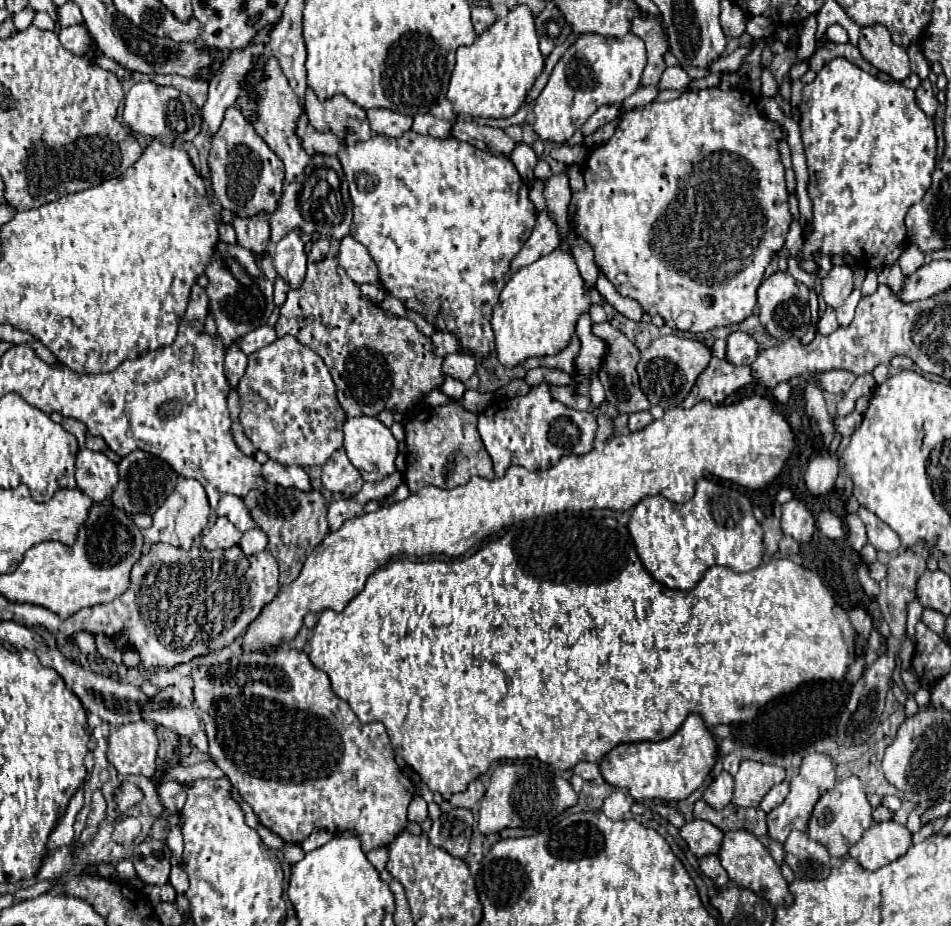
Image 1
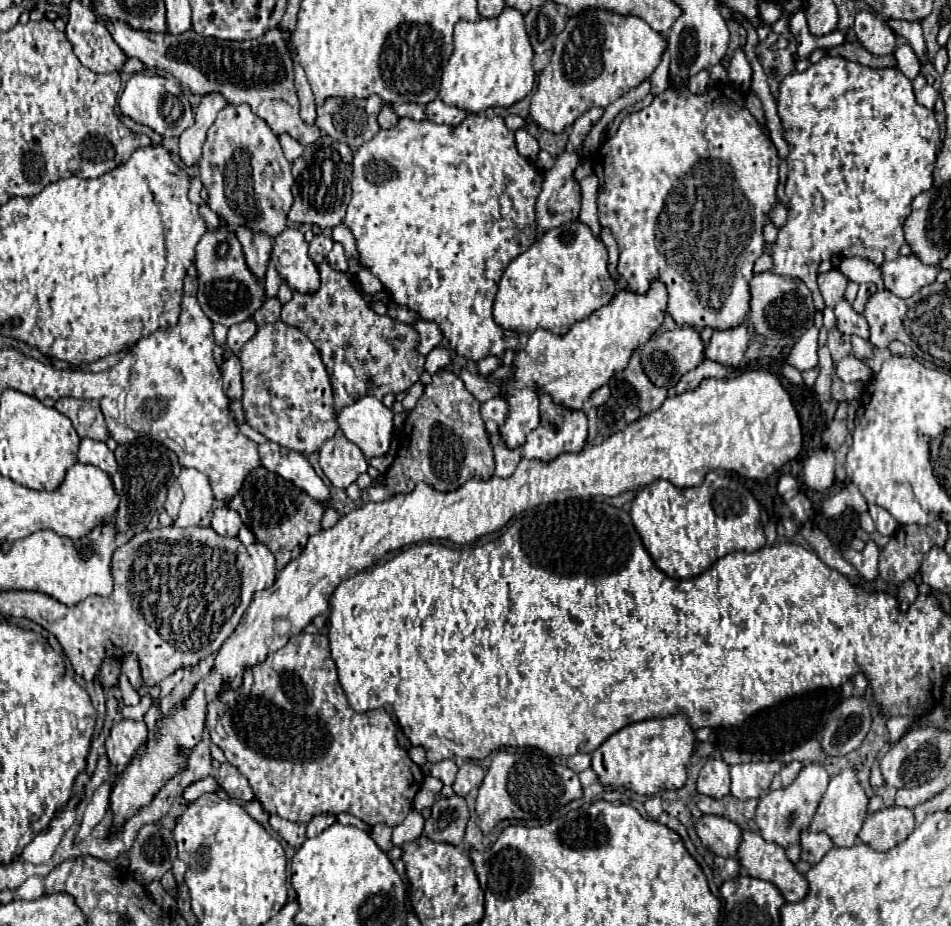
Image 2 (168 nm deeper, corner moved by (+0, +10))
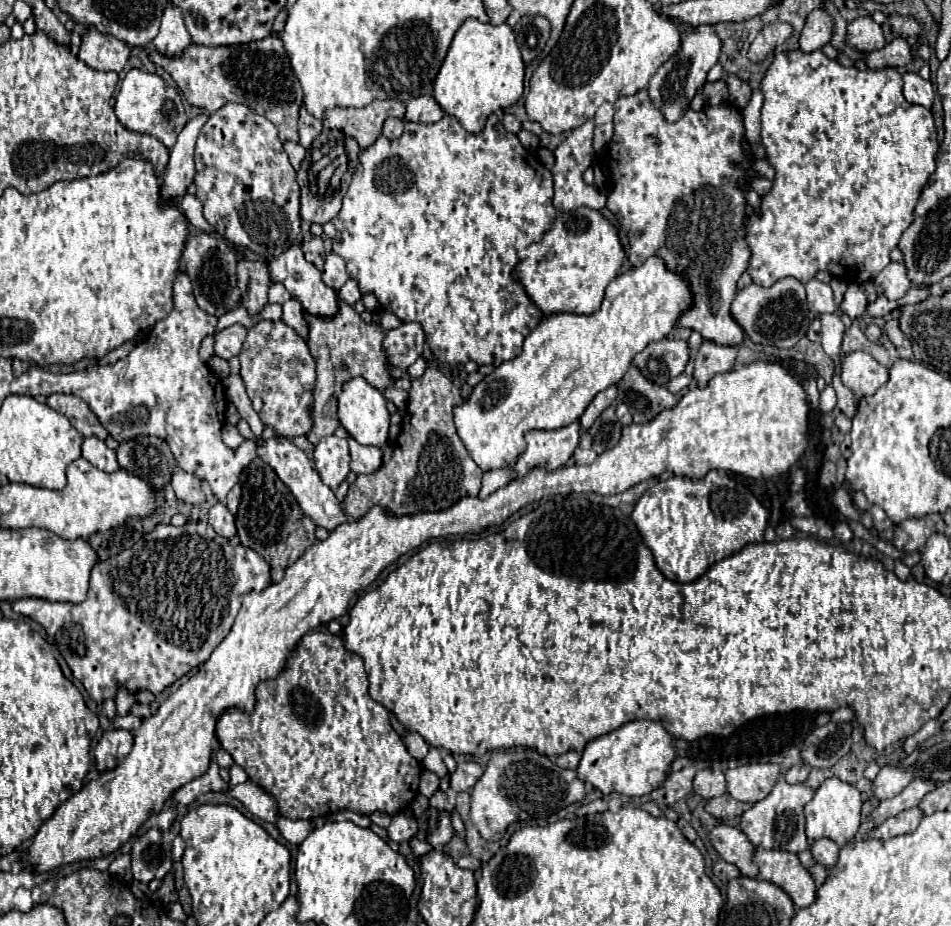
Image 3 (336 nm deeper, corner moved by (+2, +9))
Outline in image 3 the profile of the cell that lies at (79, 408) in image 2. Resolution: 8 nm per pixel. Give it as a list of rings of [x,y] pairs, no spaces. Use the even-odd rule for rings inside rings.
[[[52,394],[46,404],[52,410],[64,414],[84,438],[96,436],[100,440],[106,440],[106,436],[108,436],[106,428],[100,424],[98,416],[90,410],[90,406],[82,398],[68,396],[68,394]]]

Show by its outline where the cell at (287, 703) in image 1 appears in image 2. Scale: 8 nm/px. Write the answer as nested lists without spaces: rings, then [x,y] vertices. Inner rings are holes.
[[[298,633],[298,635],[292,635],[290,641],[278,649],[276,653],[268,655],[268,659],[252,669],[246,669],[244,671],[244,683],[240,689],[236,691],[224,691],[222,695],[218,695],[218,699],[214,699],[212,703],[208,703],[208,717],[206,717],[206,727],[210,731],[210,737],[212,737],[212,743],[216,743],[228,763],[232,763],[250,783],[252,791],[254,791],[254,797],[262,803],[262,807],[270,813],[270,815],[280,815],[284,819],[290,819],[290,821],[298,821],[298,823],[310,823],[310,819],[314,815],[320,815],[320,813],[352,813],[356,817],[360,817],[362,821],[366,821],[368,825],[376,825],[376,823],[386,823],[390,827],[394,825],[400,825],[404,821],[404,817],[410,813],[410,807],[412,807],[412,801],[414,801],[414,795],[420,791],[422,787],[422,781],[424,781],[424,773],[422,769],[410,759],[408,751],[402,749],[396,741],[396,723],[392,721],[392,717],[384,711],[384,709],[372,709],[372,711],[366,711],[366,713],[356,713],[350,705],[348,705],[348,699],[338,683],[338,673],[336,673],[336,663],[330,655],[330,643],[328,643],[328,635],[320,635],[320,633]]]

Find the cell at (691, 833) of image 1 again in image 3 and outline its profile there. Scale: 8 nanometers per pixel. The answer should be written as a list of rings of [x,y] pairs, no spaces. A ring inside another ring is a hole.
[[[720,822],[710,830],[708,836],[710,836],[710,842],[712,842],[714,850],[720,854],[720,858],[738,866],[742,876],[754,878],[758,874],[758,868],[752,862],[754,846],[746,838],[746,834],[742,834],[740,828],[734,828],[734,826],[728,826],[728,824]]]

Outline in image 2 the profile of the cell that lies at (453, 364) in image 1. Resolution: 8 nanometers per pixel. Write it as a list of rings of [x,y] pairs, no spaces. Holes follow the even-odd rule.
[[[432,349],[428,355],[426,355],[426,363],[424,363],[424,371],[428,371],[430,375],[438,373],[442,367],[450,365],[452,363],[452,353],[448,349]]]

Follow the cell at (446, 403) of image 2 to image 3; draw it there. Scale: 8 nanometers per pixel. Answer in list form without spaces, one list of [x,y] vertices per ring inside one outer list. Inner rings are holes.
[[[428,368],[424,376],[412,380],[410,388],[410,400],[408,408],[402,416],[402,432],[396,438],[396,446],[392,452],[392,460],[376,470],[374,474],[360,474],[354,484],[350,484],[350,494],[344,500],[344,510],[352,518],[364,516],[372,506],[380,504],[384,508],[390,508],[394,514],[414,514],[414,512],[436,512],[450,508],[456,504],[462,496],[476,496],[480,492],[480,480],[482,480],[482,468],[470,458],[466,446],[456,434],[454,428],[454,406],[460,406],[464,402],[460,388],[454,386],[450,378],[446,378],[440,370]]]

